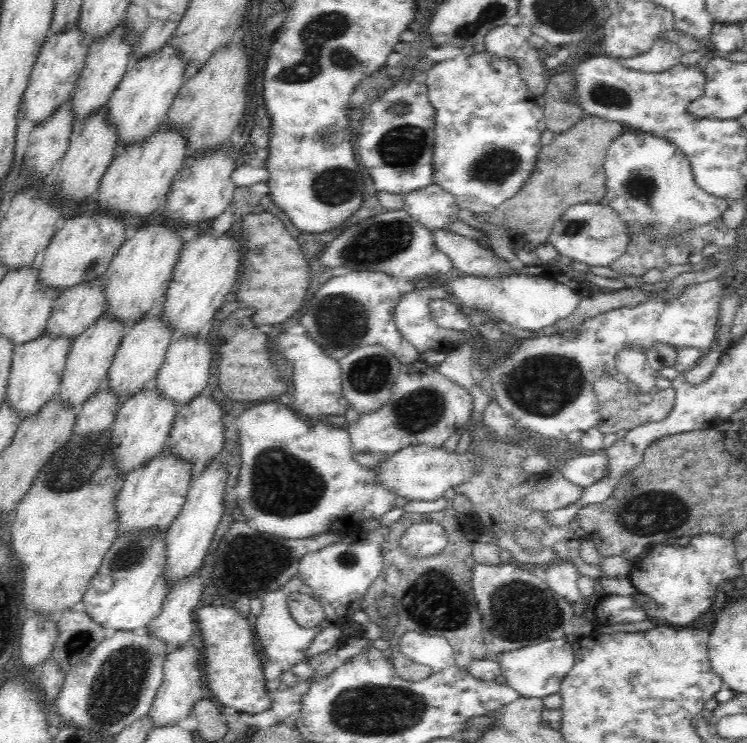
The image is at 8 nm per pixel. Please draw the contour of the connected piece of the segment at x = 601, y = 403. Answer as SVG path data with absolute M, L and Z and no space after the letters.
M617 376L597 378L593 384L593 393L597 400L599 416L599 421L595 427L604 435L616 433L618 430L629 431L654 420L662 420L672 412L676 400L676 389L672 386L668 390L659 390L652 402L648 404L639 403L636 395L628 391L627 381Z

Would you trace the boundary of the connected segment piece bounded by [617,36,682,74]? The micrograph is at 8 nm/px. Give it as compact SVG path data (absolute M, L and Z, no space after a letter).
M660 36L654 42L652 50L646 54L628 57L625 60L617 59L617 61L622 61L622 65L630 70L637 70L646 74L660 74L660 72L666 72L666 70L678 65L681 56L682 53L677 45L671 45Z

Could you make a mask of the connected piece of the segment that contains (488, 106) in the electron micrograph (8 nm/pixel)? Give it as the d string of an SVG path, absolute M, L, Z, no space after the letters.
M480 52L474 54L474 56L468 56L467 54L461 53L456 55L454 58L444 60L436 66L430 72L428 72L423 81L428 87L428 98L430 104L434 105L436 109L436 120L435 120L435 136L434 136L434 148L432 157L432 184L440 186L450 197L454 198L454 203L458 210L467 210L474 215L488 214L490 210L495 210L498 206L501 206L506 200L516 197L522 188L526 185L530 176L534 173L536 166L538 153L541 150L541 136L545 131L545 116L544 109L536 102L534 94L530 93L525 85L525 82L520 76L516 63L512 60L493 58L486 52Z

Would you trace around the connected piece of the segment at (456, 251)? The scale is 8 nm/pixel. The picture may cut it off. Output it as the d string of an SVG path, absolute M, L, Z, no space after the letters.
M447 229L433 230L432 239L438 251L452 261L453 268L467 275L493 277L510 273L496 266L496 255L478 240L465 238Z

